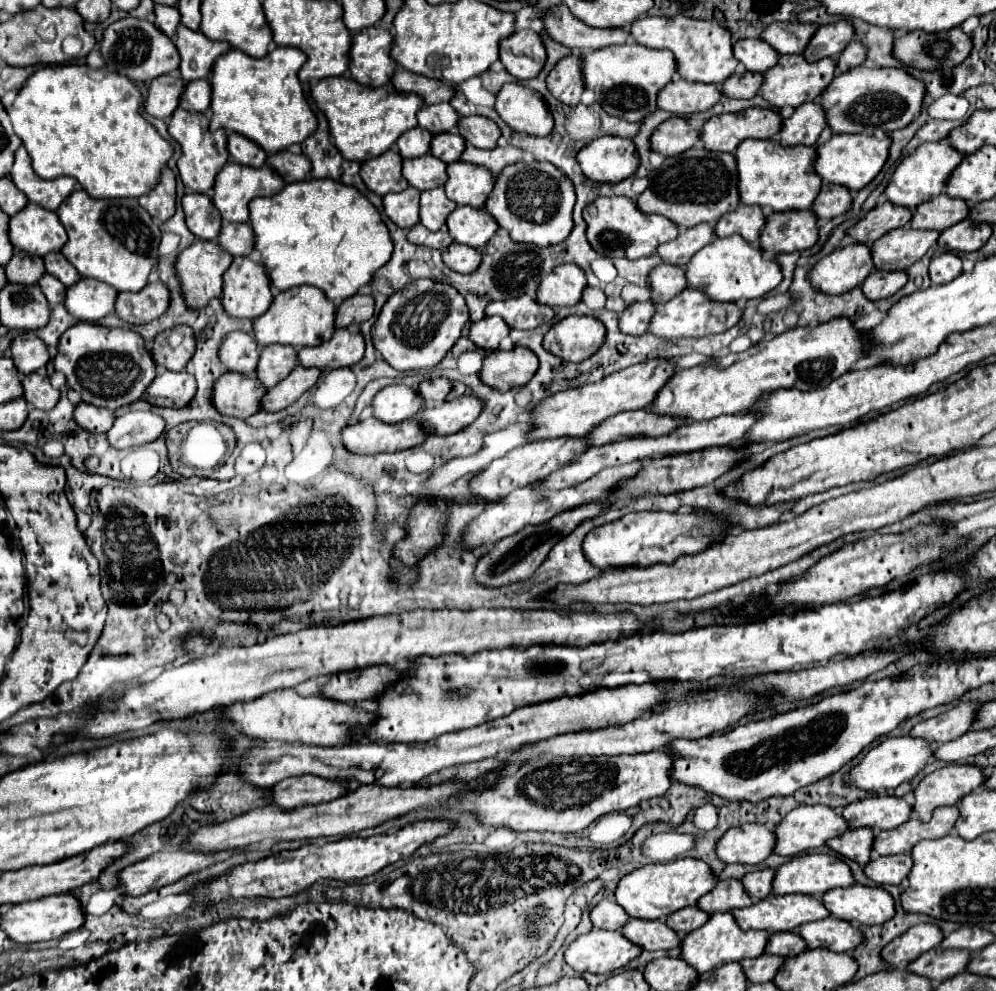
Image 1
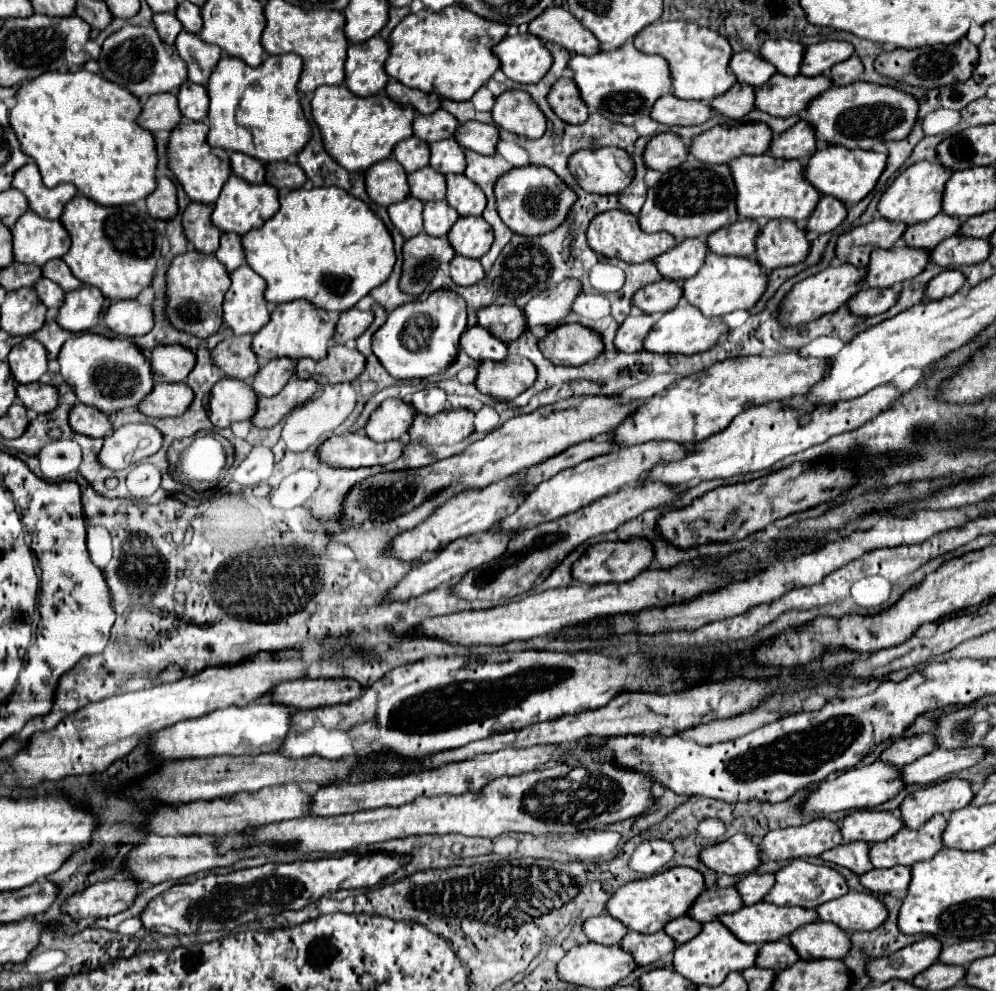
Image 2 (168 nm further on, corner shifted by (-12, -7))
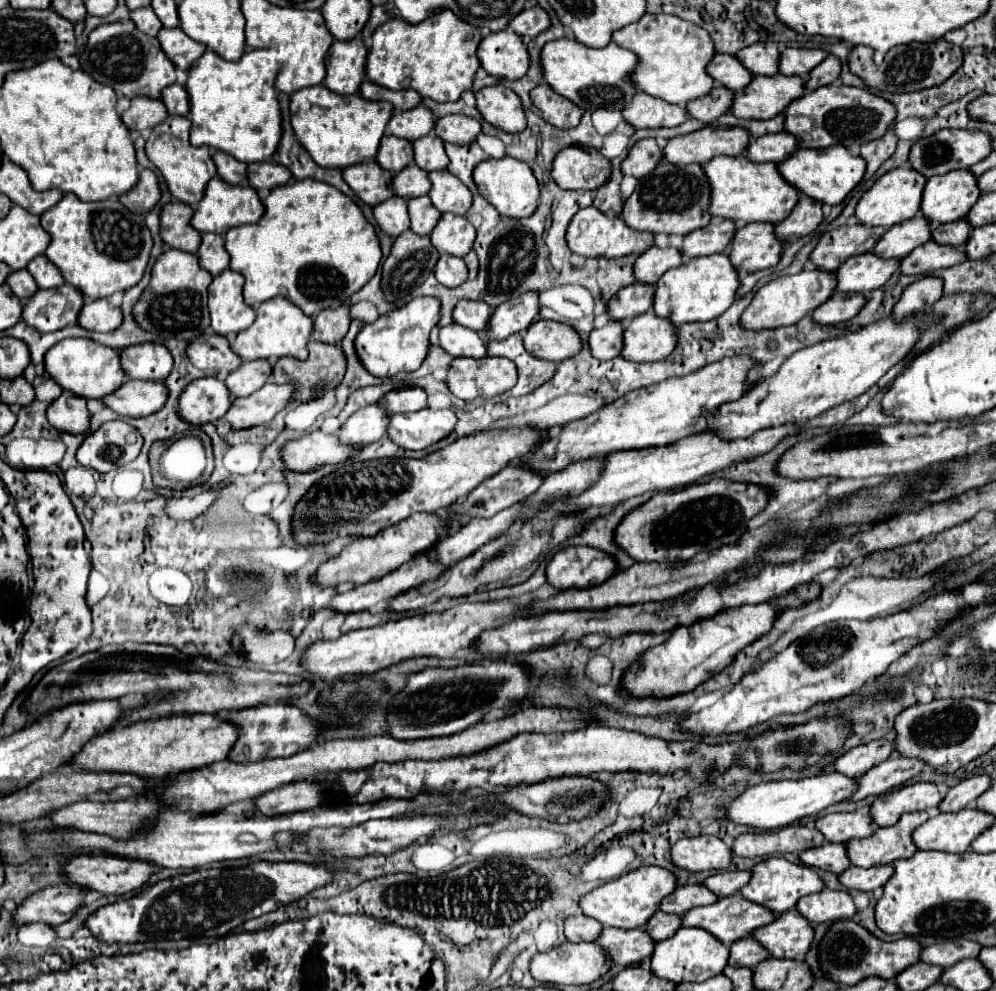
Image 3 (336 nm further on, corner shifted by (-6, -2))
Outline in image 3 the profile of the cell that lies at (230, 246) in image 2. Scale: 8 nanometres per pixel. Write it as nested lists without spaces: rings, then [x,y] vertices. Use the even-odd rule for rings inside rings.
[[[216,233],[202,235],[202,243],[198,249],[198,261],[200,261],[200,267],[206,269],[212,277],[220,275],[228,267],[230,255],[226,255],[222,235],[216,235]]]

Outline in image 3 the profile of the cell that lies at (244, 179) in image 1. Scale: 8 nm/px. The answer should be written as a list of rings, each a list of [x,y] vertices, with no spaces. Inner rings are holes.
[[[212,177],[210,183],[206,185],[202,201],[198,203],[198,207],[196,207],[196,211],[190,219],[190,225],[200,233],[224,235],[230,227],[256,223],[262,215],[264,215],[264,205],[260,203],[260,197],[254,189],[240,187],[240,185],[230,185],[230,183],[222,181],[220,177]]]

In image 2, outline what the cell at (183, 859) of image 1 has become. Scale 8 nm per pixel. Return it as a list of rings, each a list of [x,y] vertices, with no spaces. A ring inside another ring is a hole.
[[[132,878],[106,880],[92,884],[84,892],[76,892],[68,898],[68,914],[76,920],[90,916],[104,918],[128,910],[140,894],[140,882]]]

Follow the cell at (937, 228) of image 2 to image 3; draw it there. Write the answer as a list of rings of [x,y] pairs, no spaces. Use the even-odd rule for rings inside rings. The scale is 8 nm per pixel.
[[[918,215],[910,221],[886,229],[882,239],[874,245],[872,253],[880,255],[882,259],[902,259],[916,247],[924,245],[926,241],[930,241],[928,219]]]

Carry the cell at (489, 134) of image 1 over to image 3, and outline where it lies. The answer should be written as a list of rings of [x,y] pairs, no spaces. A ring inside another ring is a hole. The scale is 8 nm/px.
[[[446,115],[446,117],[436,119],[434,133],[442,141],[466,145],[466,143],[472,143],[476,135],[480,133],[480,123],[466,115]]]

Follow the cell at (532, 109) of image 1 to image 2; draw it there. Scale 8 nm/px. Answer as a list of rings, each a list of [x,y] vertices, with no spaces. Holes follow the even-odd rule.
[[[508,90],[498,96],[492,108],[492,118],[500,128],[526,138],[540,138],[548,124],[546,116],[536,108],[536,102],[522,90]]]

